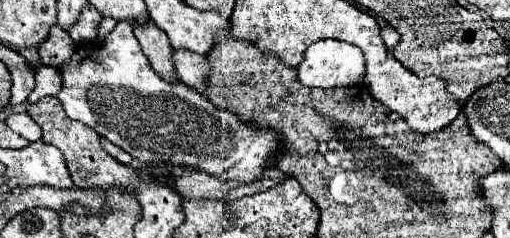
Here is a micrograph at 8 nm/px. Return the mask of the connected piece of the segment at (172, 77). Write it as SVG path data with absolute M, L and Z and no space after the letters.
M151 19L143 25L133 23L133 33L137 37L137 41L143 47L143 53L149 57L153 69L169 81L177 81L177 75L173 71L173 63L171 63L171 43L165 35L165 31L161 31Z

